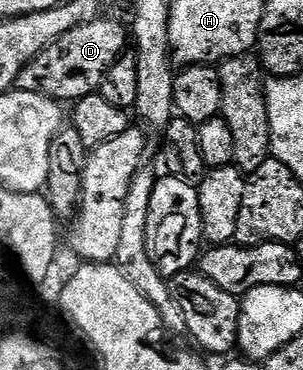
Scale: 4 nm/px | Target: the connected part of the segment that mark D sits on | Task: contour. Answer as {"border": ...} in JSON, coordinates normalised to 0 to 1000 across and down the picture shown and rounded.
{"border":[[[327,43],[274,70],[211,86],[155,135],[132,141],[73,186],[59,208],[56,241],[119,249],[158,259],[195,278],[254,278],[261,265],[314,251],[333,235],[343,205],[399,146],[422,135],[422,81],[376,49]]]}

